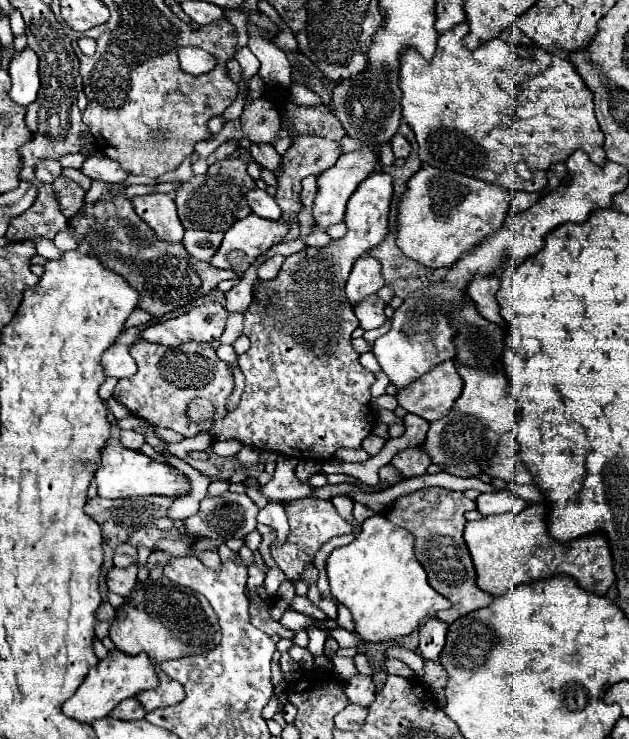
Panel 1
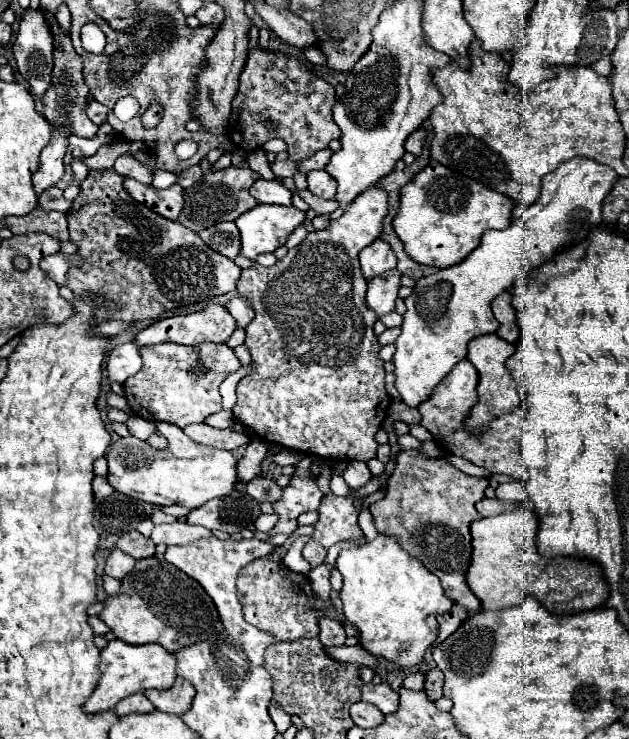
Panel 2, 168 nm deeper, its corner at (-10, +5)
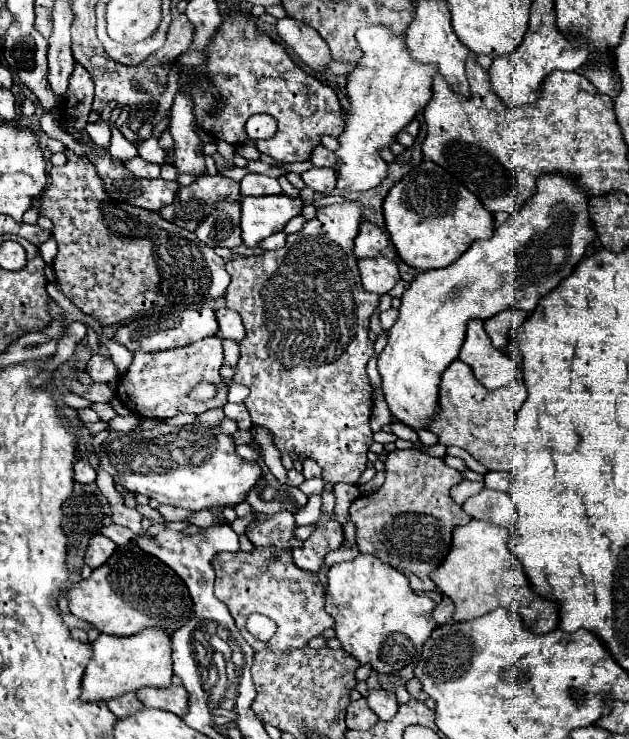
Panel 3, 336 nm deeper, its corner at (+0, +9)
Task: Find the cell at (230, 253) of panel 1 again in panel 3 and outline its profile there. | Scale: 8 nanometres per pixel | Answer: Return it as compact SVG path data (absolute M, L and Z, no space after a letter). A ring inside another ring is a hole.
M286 194L280 196L250 196L242 198L242 244L256 248L264 238L284 230L288 220L302 212L304 202L292 200Z

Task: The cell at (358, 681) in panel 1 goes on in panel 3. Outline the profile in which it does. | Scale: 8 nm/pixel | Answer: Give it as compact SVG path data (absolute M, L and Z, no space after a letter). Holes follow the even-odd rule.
M382 688L380 690L368 690L366 700L368 700L368 706L376 712L376 716L380 720L390 720L398 710L396 696L388 690L382 690Z

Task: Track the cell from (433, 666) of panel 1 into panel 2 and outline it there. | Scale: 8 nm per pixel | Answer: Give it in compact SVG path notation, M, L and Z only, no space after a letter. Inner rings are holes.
M432 668L424 682L424 692L428 694L430 702L436 702L438 698L442 698L442 684L444 684L444 674L438 668Z

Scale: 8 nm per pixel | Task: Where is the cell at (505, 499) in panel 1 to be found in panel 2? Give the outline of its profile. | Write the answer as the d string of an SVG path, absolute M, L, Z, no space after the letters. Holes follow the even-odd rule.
M512 480L508 484L498 484L496 498L508 500L508 502L514 502L514 504L522 504L522 502L528 500L526 490L524 490L524 484L518 482L518 480Z

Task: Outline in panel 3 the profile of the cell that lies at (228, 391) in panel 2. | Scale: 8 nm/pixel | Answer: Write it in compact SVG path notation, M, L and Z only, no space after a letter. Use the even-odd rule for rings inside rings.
M222 408L208 410L196 418L194 424L188 426L170 426L170 424L156 424L150 430L134 430L134 432L110 432L110 436L102 442L100 464L102 468L114 478L116 484L124 486L134 494L146 494L148 498L158 500L160 504L186 508L192 512L216 506L236 506L244 502L246 492L254 486L260 478L262 470L258 462L248 462L236 456L234 440L220 432L218 424L224 418Z

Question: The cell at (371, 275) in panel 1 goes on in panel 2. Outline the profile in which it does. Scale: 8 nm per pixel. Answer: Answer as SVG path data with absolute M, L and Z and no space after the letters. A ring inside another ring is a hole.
M376 240L360 252L360 266L366 280L384 274L386 270L396 268L396 256L384 240Z

